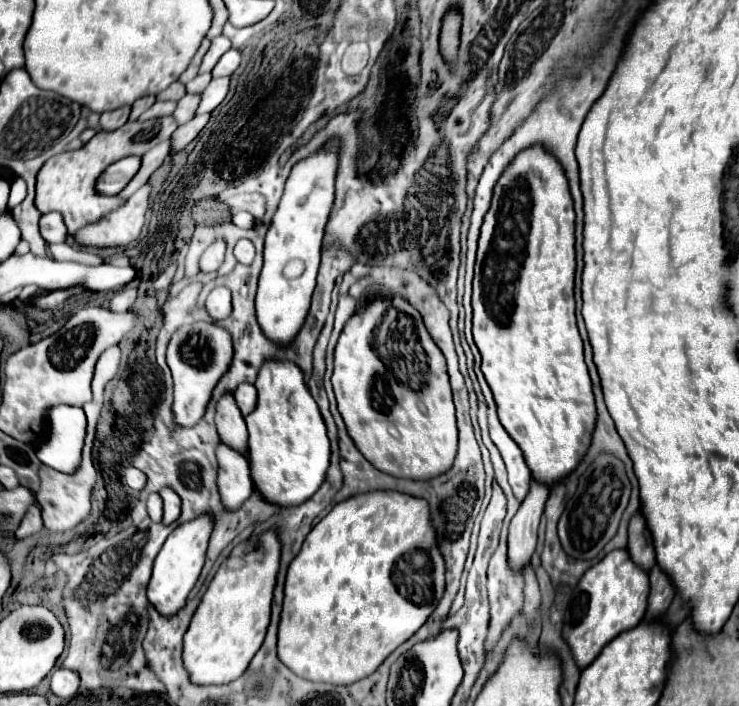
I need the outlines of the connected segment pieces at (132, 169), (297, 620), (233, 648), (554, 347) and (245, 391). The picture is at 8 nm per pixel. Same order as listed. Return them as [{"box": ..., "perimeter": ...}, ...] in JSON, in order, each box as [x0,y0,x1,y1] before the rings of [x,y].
[{"box":[96,156,140,196],"perimeter":[[[130,156],[130,158],[114,162],[96,180],[96,192],[102,196],[118,194],[132,180],[132,176],[138,172],[138,168],[140,168],[138,156]]]},{"box":[278,490,444,686],"perimeter":[[[396,490],[356,494],[336,504],[332,512],[314,526],[298,558],[290,564],[278,628],[278,656],[294,674],[312,682],[346,686],[362,680],[420,630],[442,600],[444,578],[444,556],[426,500]]]},{"box":[184,528,282,684],"perimeter":[[[274,528],[240,542],[220,564],[184,636],[184,664],[194,684],[228,684],[244,674],[270,624],[282,544]]]},{"box":[472,144,596,488],"perimeter":[[[542,144],[530,146],[522,152],[516,154],[516,158],[506,166],[502,176],[498,178],[494,186],[494,194],[490,200],[490,210],[484,216],[482,228],[480,228],[480,238],[478,238],[478,256],[476,256],[476,266],[474,266],[474,282],[472,282],[472,308],[474,308],[474,318],[472,318],[472,334],[474,342],[482,354],[482,372],[486,376],[488,386],[492,388],[494,400],[498,404],[498,418],[506,432],[518,442],[518,446],[524,452],[526,464],[532,470],[534,480],[542,480],[542,484],[548,484],[550,488],[554,482],[562,476],[566,476],[578,462],[582,460],[582,454],[586,452],[586,446],[590,446],[590,434],[594,430],[596,414],[594,414],[594,394],[592,394],[592,384],[588,376],[588,368],[584,362],[584,348],[582,348],[582,338],[576,328],[576,314],[574,314],[574,270],[576,270],[576,252],[574,252],[574,200],[570,196],[568,188],[568,178],[564,174],[562,164],[558,158]]]},{"box":[234,382,256,416],"perimeter":[[[242,382],[236,390],[234,390],[234,398],[238,402],[238,408],[240,412],[246,416],[254,410],[256,406],[256,386],[250,384],[250,382]]]}]

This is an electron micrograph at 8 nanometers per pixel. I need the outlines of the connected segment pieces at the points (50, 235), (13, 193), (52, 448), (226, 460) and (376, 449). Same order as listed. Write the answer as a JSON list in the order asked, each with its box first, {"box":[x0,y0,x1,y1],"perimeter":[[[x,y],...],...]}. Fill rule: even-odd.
[{"box":[39,212,68,245],"perimeter":[[[58,212],[43,214],[39,219],[39,232],[48,245],[63,243],[68,236],[63,217]]]},{"box":[8,177,26,209],"perimeter":[[[16,177],[11,182],[10,189],[12,190],[10,190],[8,207],[12,209],[20,204],[20,202],[22,202],[22,198],[26,196],[26,182],[22,182],[22,178]]]},{"box":[36,406,86,474],"perimeter":[[[54,406],[48,418],[52,430],[48,440],[36,450],[36,456],[54,470],[70,474],[70,470],[76,470],[82,454],[86,414],[82,408]]]},{"box":[218,444,252,510],"perimeter":[[[228,444],[218,446],[218,488],[222,494],[222,502],[228,510],[236,510],[244,504],[244,500],[252,494],[252,478],[250,478],[250,462],[244,454],[230,448]]]},{"box":[332,298,458,480],"perimeter":[[[374,298],[352,314],[336,344],[332,386],[350,438],[378,470],[414,480],[434,478],[450,470],[458,449],[458,429],[446,358],[410,302],[406,306],[396,298]]]}]

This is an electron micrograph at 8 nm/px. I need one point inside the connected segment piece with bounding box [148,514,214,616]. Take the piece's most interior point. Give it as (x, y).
(177, 567)

